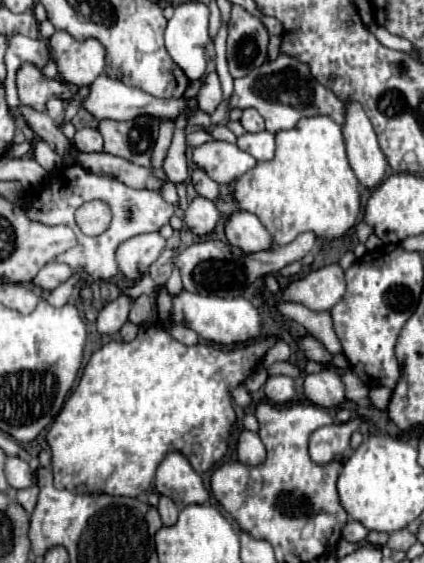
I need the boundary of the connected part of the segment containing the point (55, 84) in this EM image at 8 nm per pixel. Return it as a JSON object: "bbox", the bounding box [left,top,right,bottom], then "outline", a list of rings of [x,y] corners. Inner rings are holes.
{"bbox":[16,62,70,112],"outline":[[[24,62],[20,70],[16,72],[16,86],[18,86],[18,96],[24,106],[30,106],[38,112],[46,110],[46,100],[52,96],[58,98],[68,98],[70,96],[70,86],[60,82],[60,80],[46,80],[36,66],[30,62]]]}

